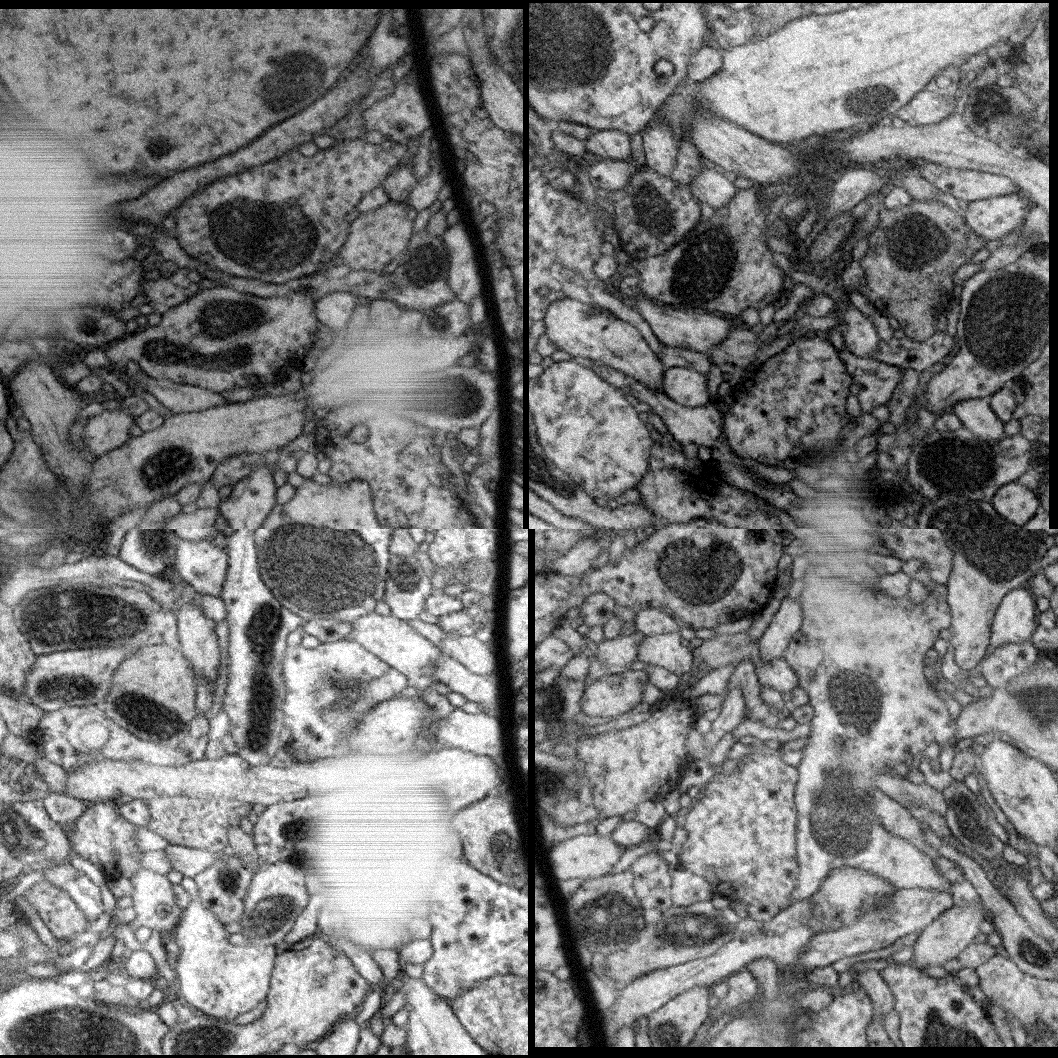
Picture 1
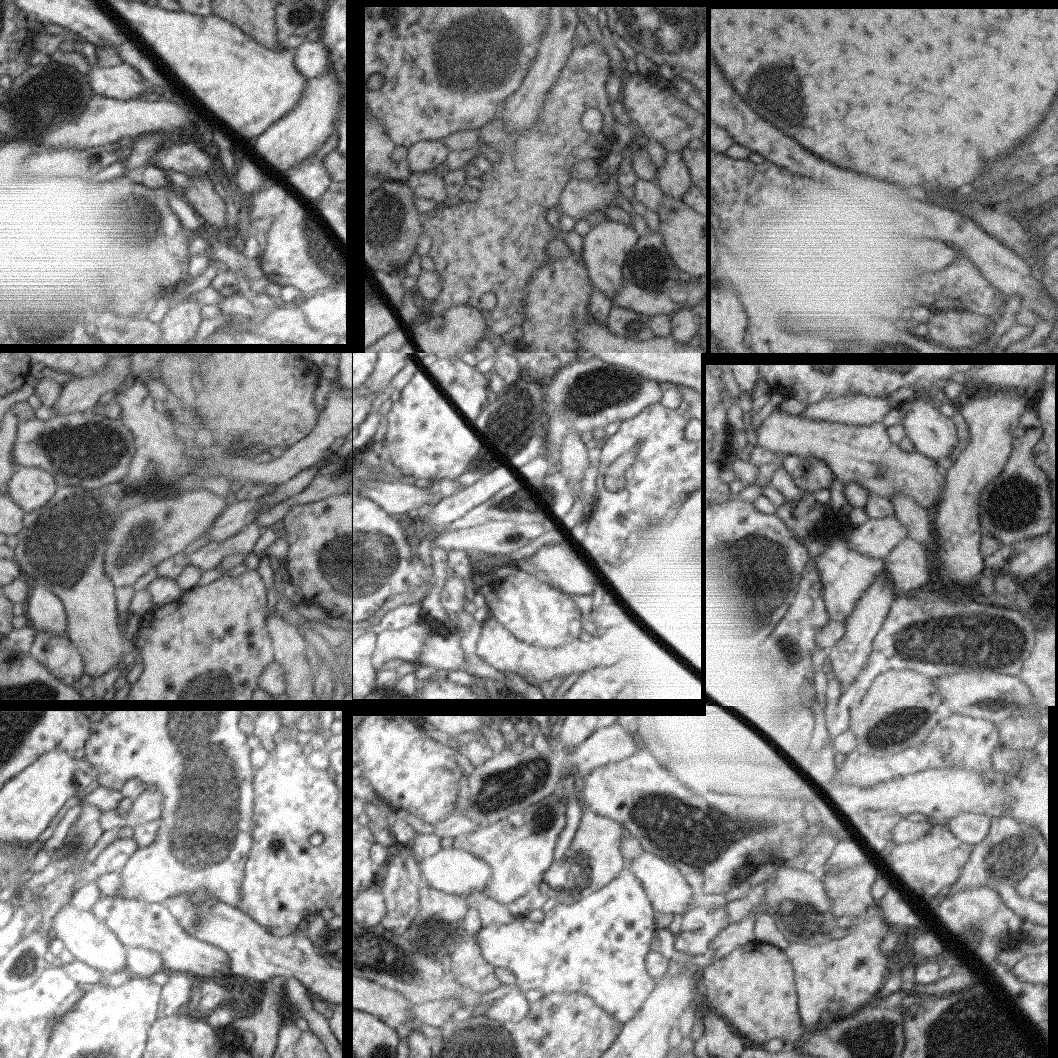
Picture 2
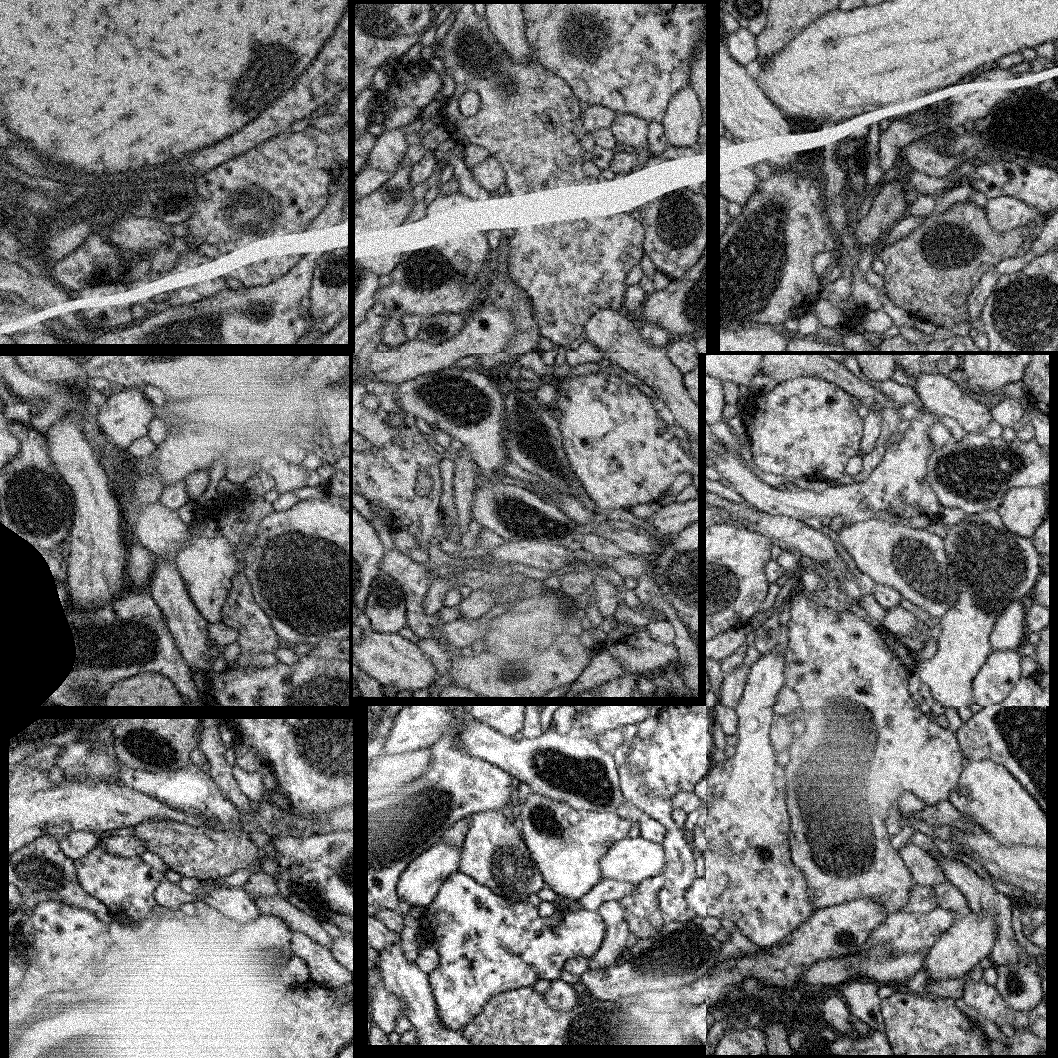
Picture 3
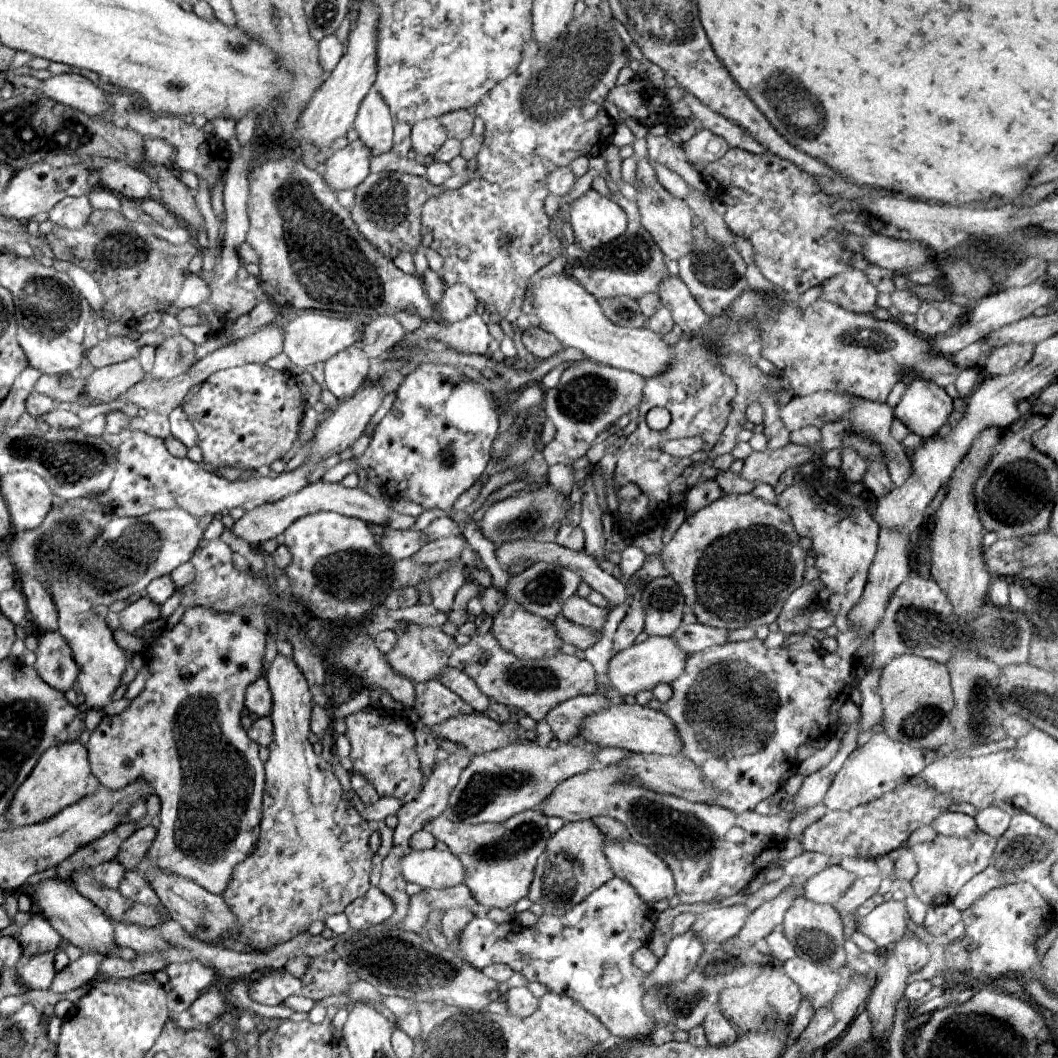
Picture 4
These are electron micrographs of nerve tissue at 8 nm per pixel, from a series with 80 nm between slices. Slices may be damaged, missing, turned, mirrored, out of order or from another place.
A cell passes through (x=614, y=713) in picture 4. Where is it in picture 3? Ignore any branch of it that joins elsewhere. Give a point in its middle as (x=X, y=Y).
(x=420, y=725)

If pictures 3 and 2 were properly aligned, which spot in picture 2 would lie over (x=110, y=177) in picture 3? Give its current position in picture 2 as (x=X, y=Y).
(x=942, y=205)

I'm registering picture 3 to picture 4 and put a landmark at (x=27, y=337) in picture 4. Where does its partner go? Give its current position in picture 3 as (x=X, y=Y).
(x=1045, y=340)

